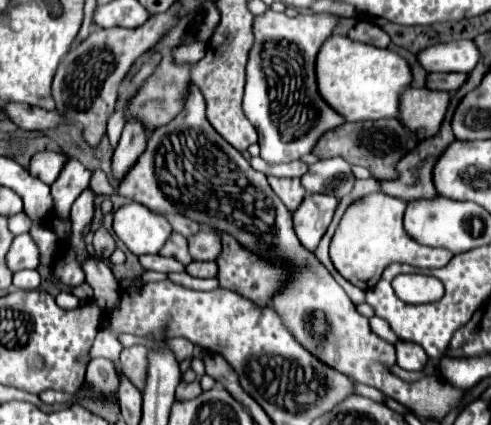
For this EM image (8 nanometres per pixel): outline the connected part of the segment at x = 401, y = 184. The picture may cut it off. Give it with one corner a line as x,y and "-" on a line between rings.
448,111
446,117
444,117
444,123
440,127
440,131
430,137
430,139
424,139
420,141
408,155
404,155
404,159
400,159
400,163
396,163
396,171
398,171
398,177
396,179
378,179
380,183
380,189
392,197
398,197
402,201
414,201
414,199
432,199
436,197
436,189
434,189
434,183
432,183
432,169
434,169
434,163
438,161
438,157
444,153
444,149
454,141
454,133
450,129
450,119
452,119
452,113
454,111

